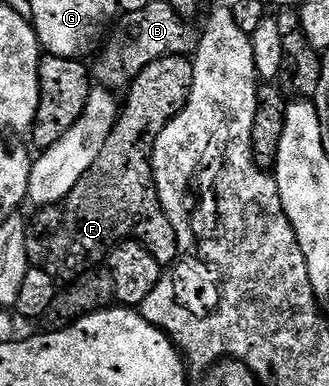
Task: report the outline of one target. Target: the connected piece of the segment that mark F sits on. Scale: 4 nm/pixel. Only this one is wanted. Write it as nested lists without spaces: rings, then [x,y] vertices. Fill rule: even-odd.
[[[165,56],[146,66],[127,89],[128,101],[123,101],[122,111],[116,117],[114,130],[110,130],[110,138],[106,138],[106,146],[102,154],[94,160],[94,166],[78,178],[78,186],[66,194],[57,204],[46,204],[33,220],[27,221],[26,250],[31,267],[46,270],[50,278],[58,282],[77,280],[90,268],[99,267],[112,252],[114,245],[121,240],[132,237],[146,246],[154,258],[158,258],[161,266],[172,266],[177,263],[180,247],[176,241],[176,231],[172,229],[170,218],[161,208],[156,183],[152,177],[152,147],[170,121],[185,108],[193,88],[193,64],[189,57]]]

